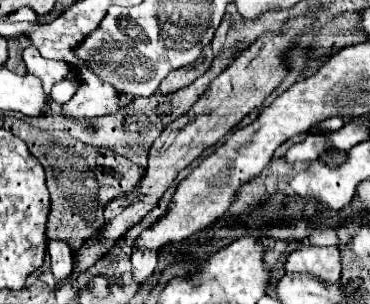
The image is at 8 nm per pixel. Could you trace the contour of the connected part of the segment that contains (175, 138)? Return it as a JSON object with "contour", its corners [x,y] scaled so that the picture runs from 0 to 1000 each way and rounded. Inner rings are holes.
{"contour":[[[851,53],[830,59],[803,59],[786,72],[770,112],[738,118],[738,112],[711,112],[673,164],[651,171],[635,204],[597,237],[559,289],[554,316],[457,428],[441,428],[435,447],[414,467],[408,500],[403,500],[403,553],[397,572],[381,586],[370,618],[343,645],[343,651],[316,651],[300,658],[284,678],[284,743],[273,750],[278,789],[241,789],[224,803],[214,822],[214,842],[203,842],[203,882],[197,882],[197,914],[208,914],[219,895],[230,895],[241,875],[251,875],[316,789],[332,776],[359,737],[370,737],[397,697],[408,697],[435,645],[451,632],[462,599],[478,586],[478,572],[505,553],[527,520],[549,507],[549,493],[581,480],[597,454],[608,454],[624,421],[635,421],[673,368],[700,355],[711,329],[754,283],[754,270],[770,250],[770,211],[759,204],[759,171],[786,158],[786,138],[803,112],[819,112],[835,72],[846,72]]]}

